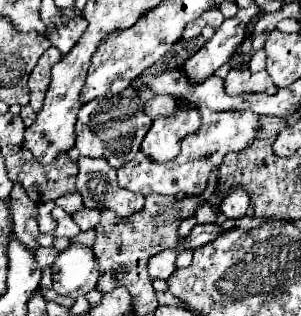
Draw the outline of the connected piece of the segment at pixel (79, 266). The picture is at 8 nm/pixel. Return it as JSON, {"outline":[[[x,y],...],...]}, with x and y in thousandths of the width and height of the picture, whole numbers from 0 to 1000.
{"outline":[[[233,778],[199,797],[173,835],[179,899],[173,911],[193,930],[259,943],[319,905],[326,829],[292,778]]]}

